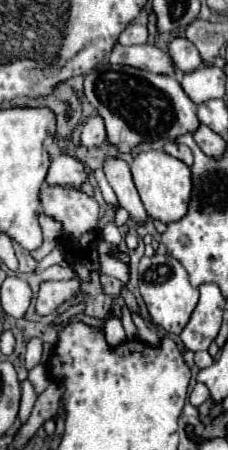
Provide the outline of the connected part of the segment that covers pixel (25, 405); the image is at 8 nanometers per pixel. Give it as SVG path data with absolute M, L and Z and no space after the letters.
M24 379L24 381L22 381L22 405L20 405L20 413L18 413L18 417L20 417L22 423L30 417L30 411L32 411L32 407L34 407L36 399L38 399L38 393L34 391L32 383L30 383L28 379Z

